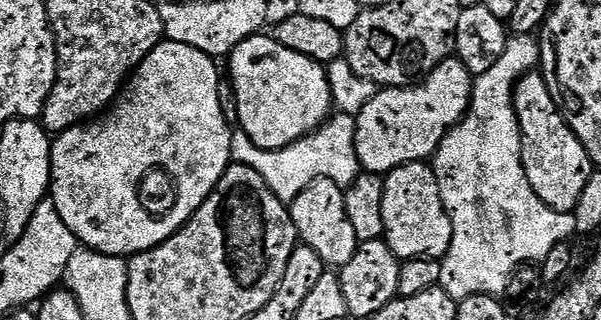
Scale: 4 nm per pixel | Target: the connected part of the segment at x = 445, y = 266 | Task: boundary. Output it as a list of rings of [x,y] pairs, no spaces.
[[[513,35],[507,41],[507,49],[503,49],[503,57],[499,57],[499,61],[495,61],[495,66],[487,69],[487,73],[476,76],[473,80],[473,96],[469,102],[469,112],[460,119],[443,137],[443,141],[439,145],[439,149],[434,153],[431,166],[435,177],[439,181],[439,193],[443,197],[443,205],[447,209],[447,213],[451,217],[451,225],[453,226],[453,240],[451,241],[451,249],[445,254],[445,258],[440,260],[441,264],[441,282],[439,286],[446,291],[450,297],[458,301],[471,297],[472,295],[496,295],[504,296],[509,278],[522,265],[533,265],[538,261],[547,257],[547,253],[551,253],[551,249],[555,249],[555,245],[572,240],[574,238],[577,222],[571,213],[563,211],[552,211],[544,201],[537,196],[535,189],[531,189],[531,181],[527,181],[527,173],[523,169],[523,157],[521,156],[521,130],[519,129],[519,121],[517,120],[517,110],[513,108],[513,101],[517,84],[525,78],[526,75],[536,72],[541,61],[541,45],[533,35]]]

